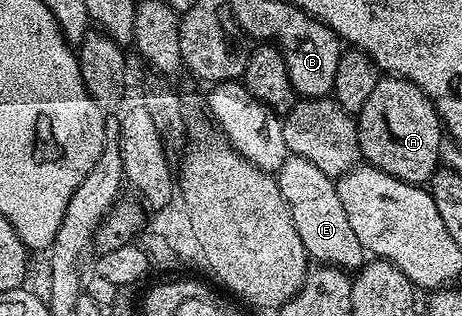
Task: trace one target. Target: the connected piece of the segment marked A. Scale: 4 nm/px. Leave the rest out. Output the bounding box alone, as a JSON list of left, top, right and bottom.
[357,75,445,186]

